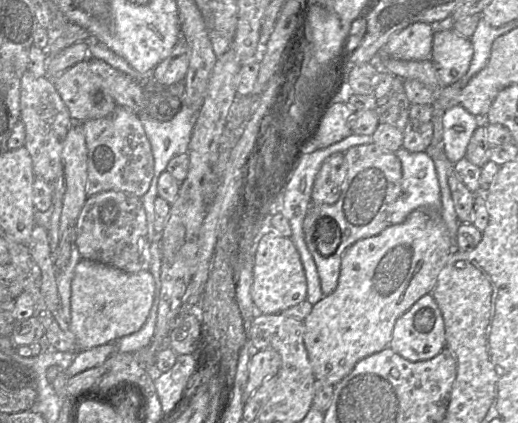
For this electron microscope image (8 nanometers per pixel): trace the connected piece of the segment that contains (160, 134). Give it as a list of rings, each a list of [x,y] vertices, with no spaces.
[[[182,105],[177,114],[169,121],[160,121],[147,113],[138,113],[137,114],[146,133],[146,136],[151,144],[153,159],[154,159],[154,176],[151,181],[149,190],[140,198],[143,204],[143,207],[146,212],[147,218],[147,237],[149,242],[153,242],[155,236],[157,235],[154,230],[154,202],[158,197],[158,180],[160,175],[166,171],[166,167],[169,161],[177,155],[187,153],[189,149],[189,142],[191,140],[191,135],[193,128],[195,126],[198,113],[189,108],[186,105]]]

